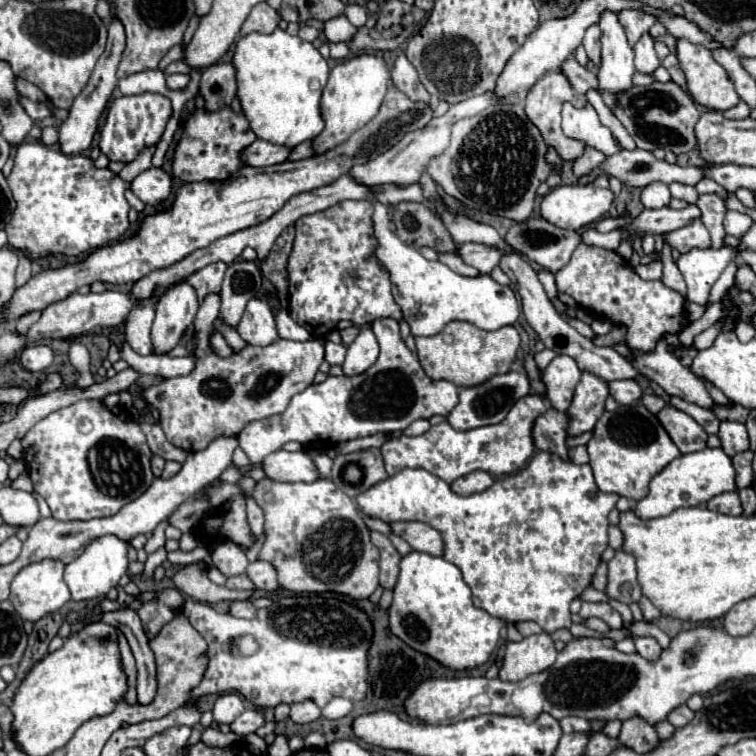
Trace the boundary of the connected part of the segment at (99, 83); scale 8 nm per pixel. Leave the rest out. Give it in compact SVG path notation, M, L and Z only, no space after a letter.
M113 20L111 26L109 26L109 40L107 40L107 48L105 52L101 54L101 58L97 60L97 66L91 74L91 80L87 82L87 88L75 98L71 110L69 110L69 116L67 120L59 126L59 150L63 154L83 154L91 142L93 142L93 136L97 132L97 122L99 122L99 116L103 112L103 108L107 106L107 100L111 98L111 92L113 88L117 86L117 78L115 78L115 70L117 70L117 64L121 60L121 52L125 48L125 32L123 32L123 26L119 24L119 20Z

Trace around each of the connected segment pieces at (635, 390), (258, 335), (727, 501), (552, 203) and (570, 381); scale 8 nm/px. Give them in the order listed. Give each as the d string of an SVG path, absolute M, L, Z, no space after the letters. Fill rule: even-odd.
M635 380L609 382L609 394L623 406L635 406L643 398L643 390Z
M251 300L243 312L237 332L251 346L273 344L279 338L279 334L277 334L275 316L273 316L269 304L263 300Z
M723 492L723 494L713 496L713 498L707 502L707 508L713 510L713 512L731 514L731 516L743 514L743 508L741 508L741 502L739 502L737 492Z
M557 186L541 200L541 218L557 228L581 230L599 220L613 204L611 190L597 186Z
M555 356L551 364L543 370L547 400L555 410L565 412L569 408L579 378L581 378L581 368L571 356Z

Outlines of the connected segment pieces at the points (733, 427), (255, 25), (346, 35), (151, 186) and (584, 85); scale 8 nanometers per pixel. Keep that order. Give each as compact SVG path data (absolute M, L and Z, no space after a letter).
M721 422L721 430L717 434L723 444L723 452L727 456L749 450L749 434L745 424L741 422Z
M261 2L261 4L257 4L257 6L251 10L249 18L247 18L245 24L241 26L241 36L247 36L247 34L251 34L251 32L271 34L271 32L277 28L277 22L279 22L277 12L275 12L269 4Z
M337 16L325 22L325 36L329 42L349 42L351 36L357 32L355 26L347 20L347 16Z
M149 168L131 182L131 190L141 202L155 206L169 196L171 176L159 168Z
M569 56L561 70L567 74L567 78L571 80L571 86L579 92L579 94L587 94L587 90L599 90L599 80L597 74L591 68L585 68L581 64L577 64L577 60L573 56Z

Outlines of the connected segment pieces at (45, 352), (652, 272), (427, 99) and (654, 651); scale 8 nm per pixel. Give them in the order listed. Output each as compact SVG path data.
M37 344L37 346L29 346L23 350L21 354L21 364L25 370L29 372L41 372L47 370L53 362L53 350L47 344Z
M661 260L652 261L648 265L638 265L635 272L644 280L657 280L662 277L663 264Z
M399 54L399 58L395 60L395 66L391 70L391 80L393 80L395 88L399 88L403 94L409 96L409 100L425 102L427 106L431 106L431 96L427 94L427 90L419 82L419 76L417 76L415 68L405 58L405 54Z
M649 636L635 638L635 648L637 648L637 654L641 654L643 658L651 662L655 662L661 656L661 646L657 644L655 638L649 638Z

